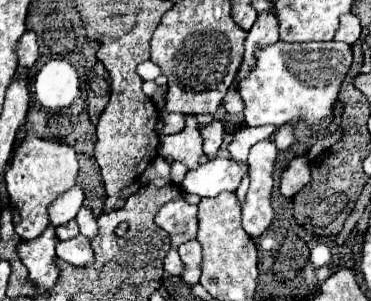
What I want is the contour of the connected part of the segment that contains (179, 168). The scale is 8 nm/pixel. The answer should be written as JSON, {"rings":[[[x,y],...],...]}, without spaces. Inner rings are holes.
{"rings":[[[174,161],[171,164],[171,180],[174,183],[174,185],[181,185],[182,181],[185,178],[185,175],[187,173],[187,168],[184,164]]]}

